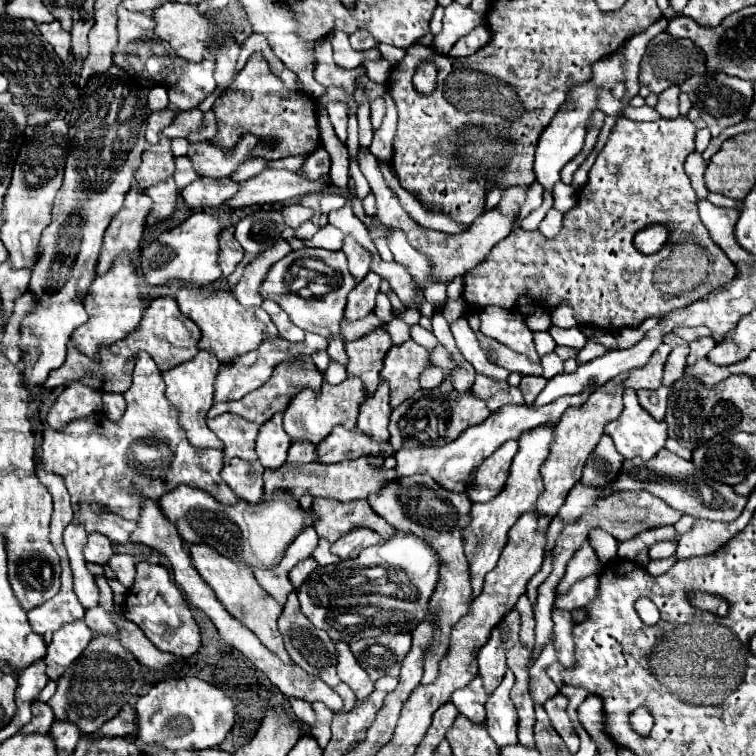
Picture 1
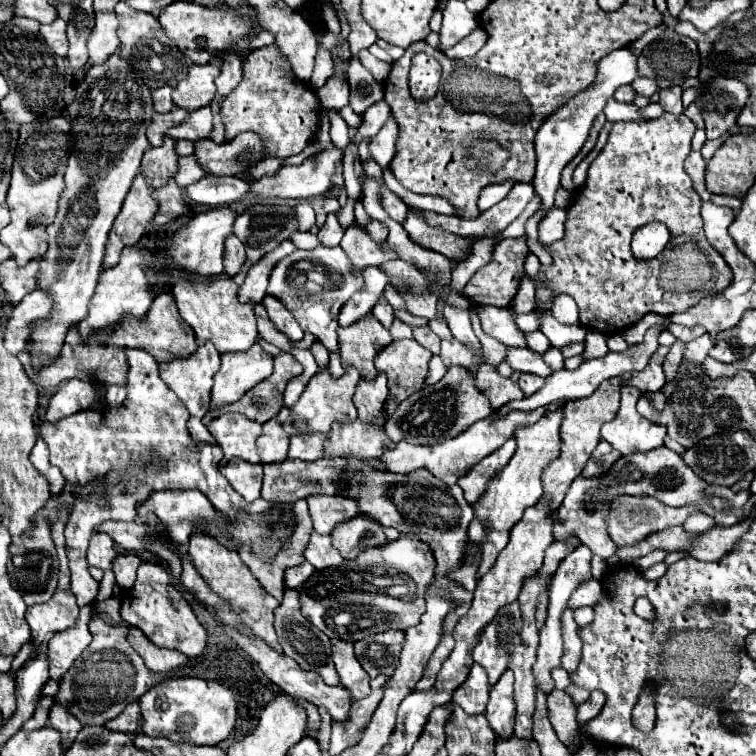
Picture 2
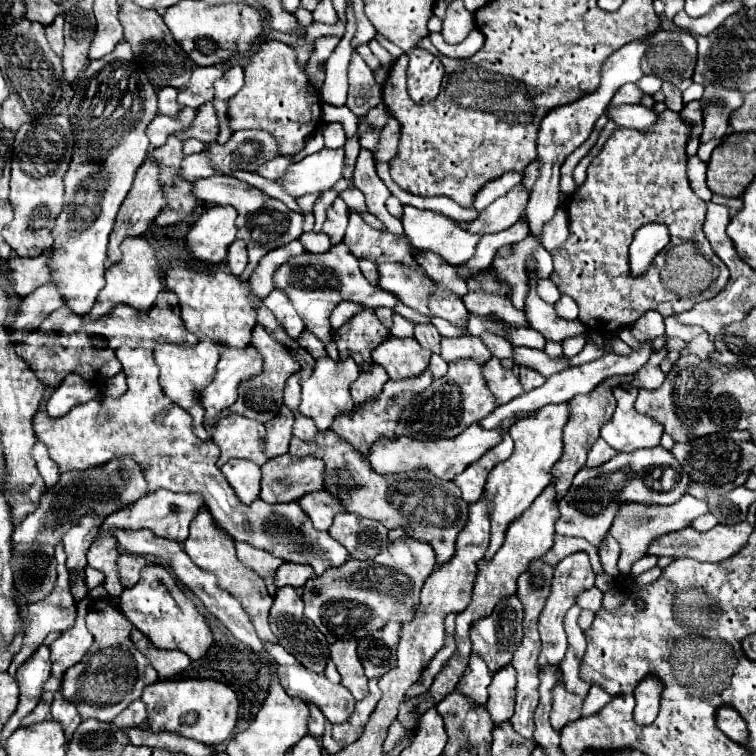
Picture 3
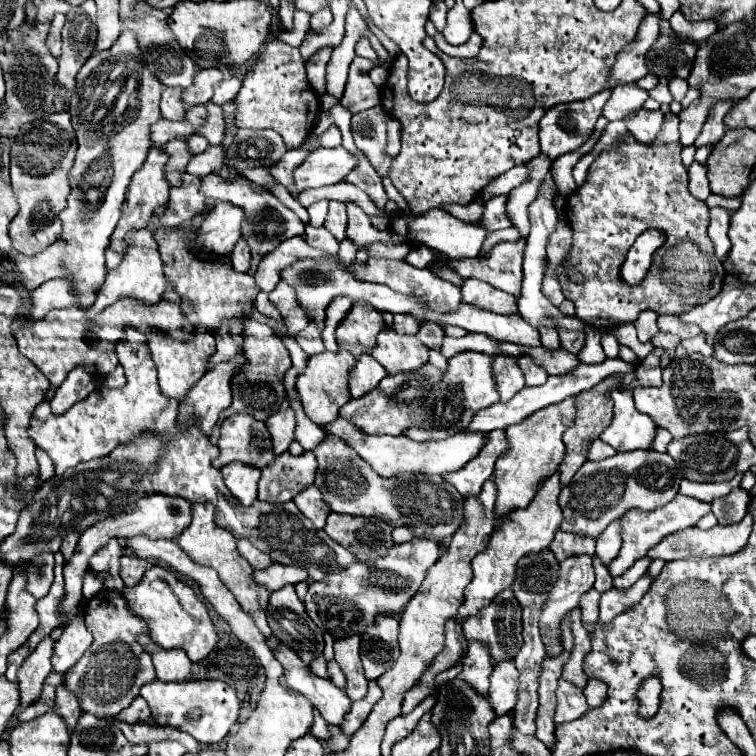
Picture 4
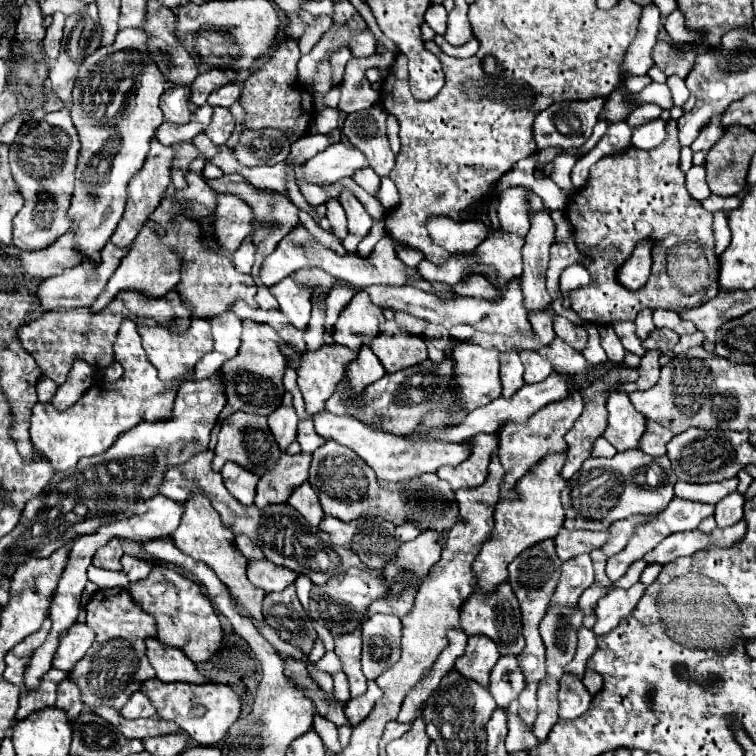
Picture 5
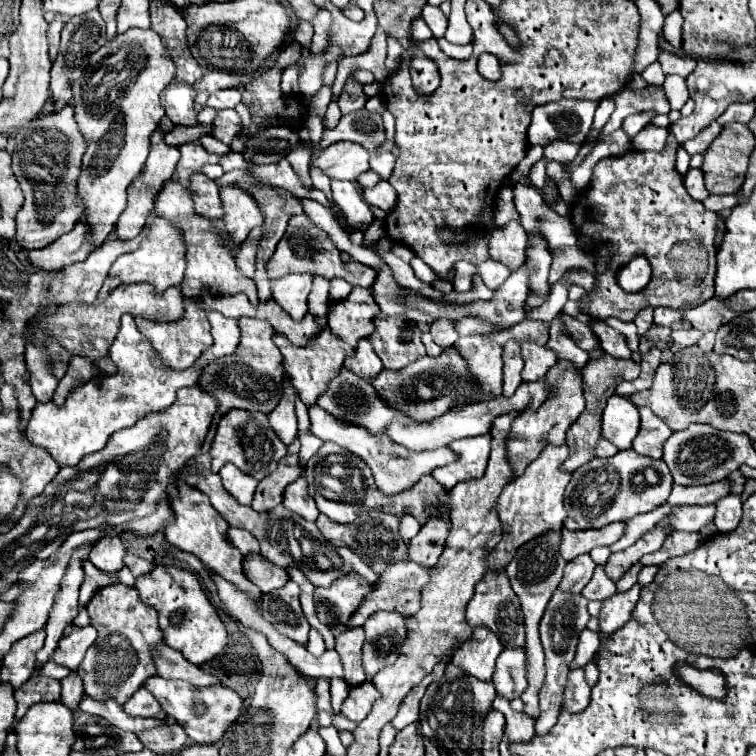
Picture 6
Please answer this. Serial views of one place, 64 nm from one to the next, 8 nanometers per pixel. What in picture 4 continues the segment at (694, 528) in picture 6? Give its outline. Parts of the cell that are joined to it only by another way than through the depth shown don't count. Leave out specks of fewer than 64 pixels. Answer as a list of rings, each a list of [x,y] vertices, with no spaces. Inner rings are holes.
[[[678,494],[668,506],[656,508],[656,510],[652,510],[652,512],[638,510],[638,508],[632,508],[630,512],[624,512],[624,516],[620,518],[622,547],[618,556],[614,559],[614,562],[607,567],[608,571],[612,576],[624,574],[636,560],[644,558],[646,552],[648,552],[652,546],[656,546],[664,536],[694,526],[694,524],[696,524],[704,514],[708,514],[708,512],[710,512],[710,504],[700,502],[700,500],[696,500],[696,498],[690,498],[690,496],[682,496],[682,494]]]

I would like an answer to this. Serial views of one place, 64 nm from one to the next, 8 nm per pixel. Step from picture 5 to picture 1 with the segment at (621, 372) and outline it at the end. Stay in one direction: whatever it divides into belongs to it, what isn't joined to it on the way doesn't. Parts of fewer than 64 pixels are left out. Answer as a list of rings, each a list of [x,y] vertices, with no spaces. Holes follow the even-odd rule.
[[[624,376],[612,378],[610,382],[600,386],[588,398],[588,402],[582,408],[568,408],[564,412],[562,420],[556,424],[554,440],[550,444],[552,450],[550,450],[546,462],[540,468],[544,490],[542,490],[540,498],[538,498],[538,502],[536,502],[536,510],[534,510],[534,512],[538,512],[538,528],[540,528],[540,532],[544,532],[550,526],[552,518],[558,514],[560,506],[564,504],[570,488],[576,482],[580,482],[584,462],[590,456],[590,452],[596,448],[596,444],[600,442],[600,438],[604,434],[604,426],[610,424],[612,420],[616,420],[622,414],[622,410],[624,410],[624,404],[622,404],[624,384],[622,384],[622,380],[624,380]]]

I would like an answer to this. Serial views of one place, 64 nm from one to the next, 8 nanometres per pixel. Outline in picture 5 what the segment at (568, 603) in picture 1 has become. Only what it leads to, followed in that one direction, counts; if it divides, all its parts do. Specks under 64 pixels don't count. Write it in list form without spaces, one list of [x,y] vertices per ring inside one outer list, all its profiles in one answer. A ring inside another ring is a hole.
[[[590,586],[588,590],[584,590],[584,594],[580,596],[580,608],[584,608],[582,612],[584,612],[584,622],[582,622],[582,626],[586,626],[586,628],[592,628],[594,626],[594,622],[596,622],[596,614],[594,614],[594,606],[596,606],[596,602],[602,598],[606,594],[606,590],[602,590],[602,588],[598,588],[598,586]]]

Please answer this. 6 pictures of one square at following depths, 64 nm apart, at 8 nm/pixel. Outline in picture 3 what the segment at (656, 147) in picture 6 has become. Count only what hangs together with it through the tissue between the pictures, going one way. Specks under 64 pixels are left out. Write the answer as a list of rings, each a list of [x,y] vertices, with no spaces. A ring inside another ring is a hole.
[[[632,104],[632,106],[618,106],[618,108],[610,108],[608,118],[612,122],[616,122],[618,126],[626,126],[626,128],[636,128],[636,130],[644,130],[648,126],[652,126],[656,122],[656,114],[650,108],[644,108],[640,104]]]

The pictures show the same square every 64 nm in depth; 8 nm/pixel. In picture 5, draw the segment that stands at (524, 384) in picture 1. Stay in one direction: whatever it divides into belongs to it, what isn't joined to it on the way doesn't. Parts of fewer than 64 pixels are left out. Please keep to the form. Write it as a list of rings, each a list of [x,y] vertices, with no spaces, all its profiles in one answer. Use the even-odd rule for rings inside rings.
[[[522,350],[520,352],[520,360],[524,364],[524,380],[528,384],[542,382],[552,372],[552,366],[536,350]]]

